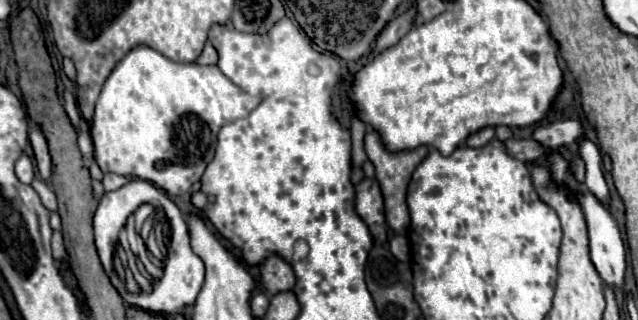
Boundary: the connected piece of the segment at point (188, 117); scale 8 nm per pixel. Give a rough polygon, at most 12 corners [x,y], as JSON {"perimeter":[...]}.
{"perimeter":[[132,49],[96,101],[102,173],[184,195],[216,153],[218,65]]}

